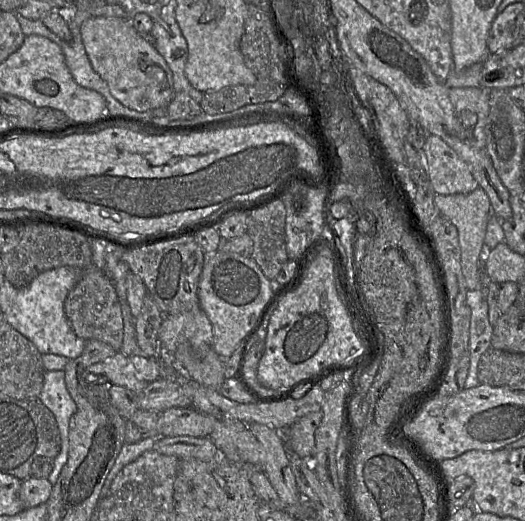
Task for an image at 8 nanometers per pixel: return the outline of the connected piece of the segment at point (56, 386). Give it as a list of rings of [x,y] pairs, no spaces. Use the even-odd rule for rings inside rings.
[[[64,370],[45,371],[44,385],[38,398],[52,412],[60,431],[61,449],[53,460],[53,469],[47,478],[54,485],[58,479],[56,475],[59,475],[56,473],[68,460],[69,421],[77,411],[66,387]]]

